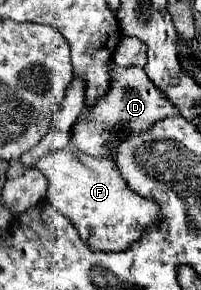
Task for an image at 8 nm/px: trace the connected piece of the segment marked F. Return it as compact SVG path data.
M71 144L65 150L55 150L39 158L33 168L45 174L49 182L47 200L73 222L81 238L103 252L127 250L145 232L147 224L159 218L159 206L151 198L143 198L129 190L119 170L109 158L89 158Z

